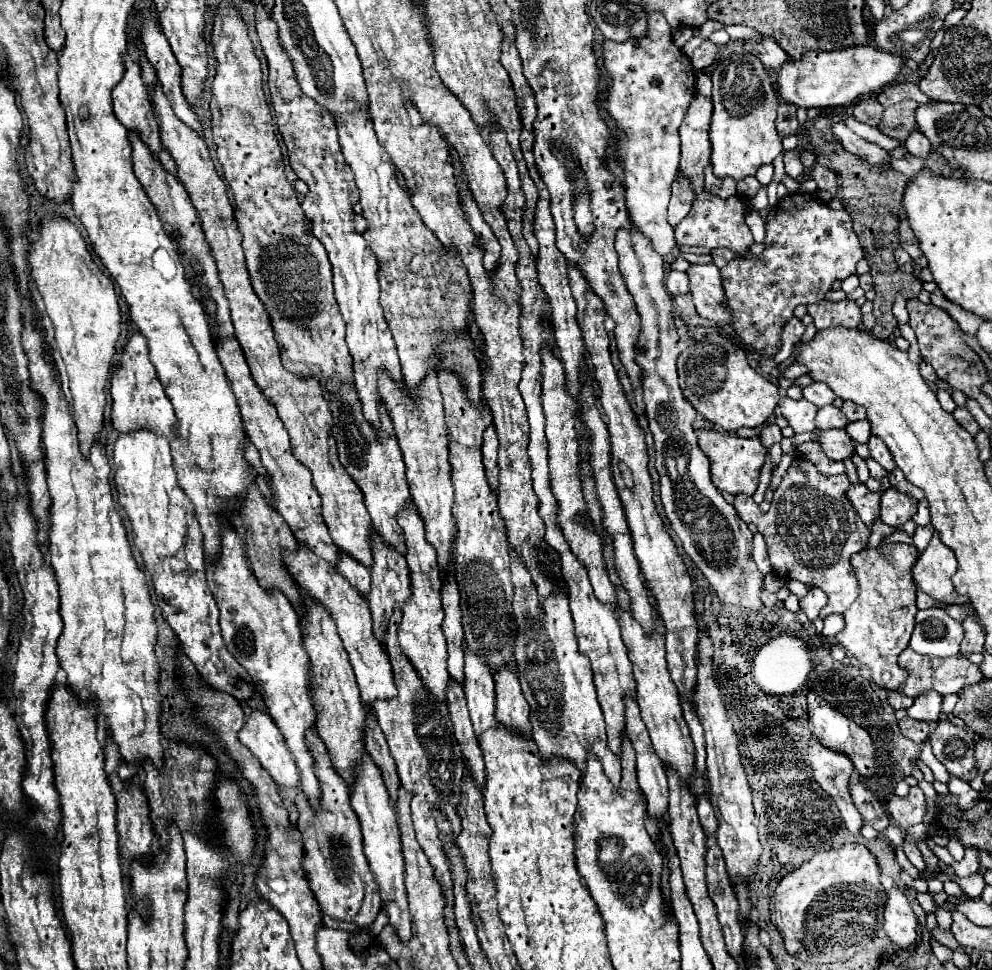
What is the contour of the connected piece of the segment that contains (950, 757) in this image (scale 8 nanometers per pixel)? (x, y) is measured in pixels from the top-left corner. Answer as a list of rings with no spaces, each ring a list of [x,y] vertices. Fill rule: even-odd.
[[[939,720],[929,734],[929,742],[935,758],[949,774],[965,776],[975,768],[973,738],[965,728],[959,728],[949,720]]]

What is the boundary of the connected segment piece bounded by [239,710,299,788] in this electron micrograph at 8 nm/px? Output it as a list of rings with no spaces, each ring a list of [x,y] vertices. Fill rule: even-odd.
[[[255,710],[241,728],[239,740],[253,752],[253,756],[259,758],[261,766],[271,774],[279,788],[295,788],[299,784],[295,760],[267,712]]]

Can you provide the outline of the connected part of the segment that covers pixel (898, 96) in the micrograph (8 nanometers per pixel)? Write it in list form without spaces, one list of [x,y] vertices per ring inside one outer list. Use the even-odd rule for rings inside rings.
[[[911,82],[885,86],[885,88],[879,92],[879,96],[877,96],[879,104],[883,104],[885,108],[887,108],[887,106],[893,106],[893,104],[897,104],[897,102],[903,102],[903,100],[907,100],[907,98],[913,98],[913,100],[917,100],[919,104],[929,104],[932,102],[932,100],[929,100],[929,98],[919,90],[917,84],[911,84]]]

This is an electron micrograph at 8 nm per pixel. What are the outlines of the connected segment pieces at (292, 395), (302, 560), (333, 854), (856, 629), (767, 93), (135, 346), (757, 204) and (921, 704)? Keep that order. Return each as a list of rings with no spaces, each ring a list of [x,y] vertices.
[[[159,86],[155,88],[153,102],[155,102],[155,112],[161,120],[161,142],[175,158],[177,178],[189,192],[189,198],[195,210],[199,210],[205,240],[211,246],[213,258],[219,268],[219,278],[225,286],[225,294],[227,294],[229,308],[231,308],[231,320],[235,326],[235,336],[245,352],[247,364],[251,368],[251,376],[257,382],[257,388],[261,388],[263,396],[269,398],[269,402],[277,408],[277,414],[281,422],[285,424],[285,430],[289,432],[293,456],[313,474],[313,486],[321,498],[321,514],[323,514],[323,520],[329,528],[333,542],[337,544],[337,548],[351,554],[355,560],[359,560],[363,566],[369,568],[369,564],[373,564],[373,554],[369,546],[369,530],[371,530],[369,512],[365,508],[363,492],[357,488],[353,478],[345,472],[345,468],[337,460],[337,446],[335,446],[335,438],[331,436],[331,412],[323,398],[323,388],[317,380],[301,378],[289,372],[287,368],[283,368],[281,364],[281,358],[279,358],[281,350],[279,350],[279,344],[275,342],[269,314],[265,312],[265,306],[253,292],[253,286],[247,274],[243,248],[241,248],[243,236],[237,228],[233,206],[227,198],[225,182],[215,172],[215,166],[211,162],[205,142],[199,138],[199,134],[195,134],[189,126],[185,126],[175,116],[167,96],[163,94]]]
[[[297,544],[297,552],[281,552],[285,556],[285,564],[289,568],[289,574],[295,578],[301,590],[305,590],[311,598],[317,598],[327,612],[333,616],[339,636],[343,640],[343,646],[349,654],[349,662],[355,670],[355,678],[361,690],[361,702],[365,706],[373,706],[375,700],[387,700],[397,696],[397,688],[393,684],[393,672],[389,664],[389,656],[383,650],[381,642],[373,636],[371,630],[371,612],[367,606],[367,600],[361,600],[361,592],[353,590],[347,580],[333,568],[327,560],[321,560],[315,556],[315,552],[309,552],[305,544]]]
[[[311,728],[307,738],[307,750],[315,760],[315,774],[319,776],[321,786],[321,798],[319,808],[313,808],[303,792],[297,794],[295,806],[299,812],[297,828],[301,832],[303,840],[303,872],[307,874],[309,888],[313,890],[317,902],[321,904],[323,912],[335,920],[355,922],[363,928],[363,932],[353,936],[353,946],[361,952],[365,946],[371,944],[371,934],[367,932],[367,926],[377,918],[381,910],[381,896],[377,892],[377,882],[373,882],[373,872],[369,868],[369,862],[363,854],[363,840],[361,840],[361,828],[357,824],[357,814],[353,812],[349,804],[349,786],[337,772],[337,768],[331,762],[331,756],[327,752],[325,742],[317,736],[317,730]]]
[[[913,544],[865,548],[851,556],[851,566],[859,580],[859,596],[843,614],[845,628],[835,638],[841,648],[871,670],[871,680],[885,690],[897,690],[907,680],[907,672],[899,668],[897,658],[907,648],[915,628],[917,586],[913,584],[911,568],[917,562],[917,556],[919,552]]]
[[[729,42],[719,46],[717,60],[711,68],[713,78],[713,122],[711,122],[711,166],[719,178],[733,178],[735,182],[755,176],[765,164],[771,164],[781,152],[783,144],[775,130],[775,118],[779,108],[779,94],[771,82],[771,76],[751,56],[741,42]]]
[[[139,332],[133,334],[119,360],[119,368],[113,372],[111,378],[111,396],[113,396],[111,424],[119,434],[149,430],[169,440],[169,436],[173,436],[173,424],[177,424],[175,422],[177,418],[173,416],[173,406],[169,404],[169,398],[165,396],[165,388],[157,380],[157,374],[153,372],[153,364],[149,364],[147,354],[149,352],[145,338]]]
[[[763,186],[755,198],[751,198],[751,208],[755,210],[771,210],[771,204],[767,202],[767,188]]]
[[[923,692],[921,696],[915,698],[913,706],[907,708],[907,716],[919,722],[937,722],[941,718],[941,696],[937,692]]]

